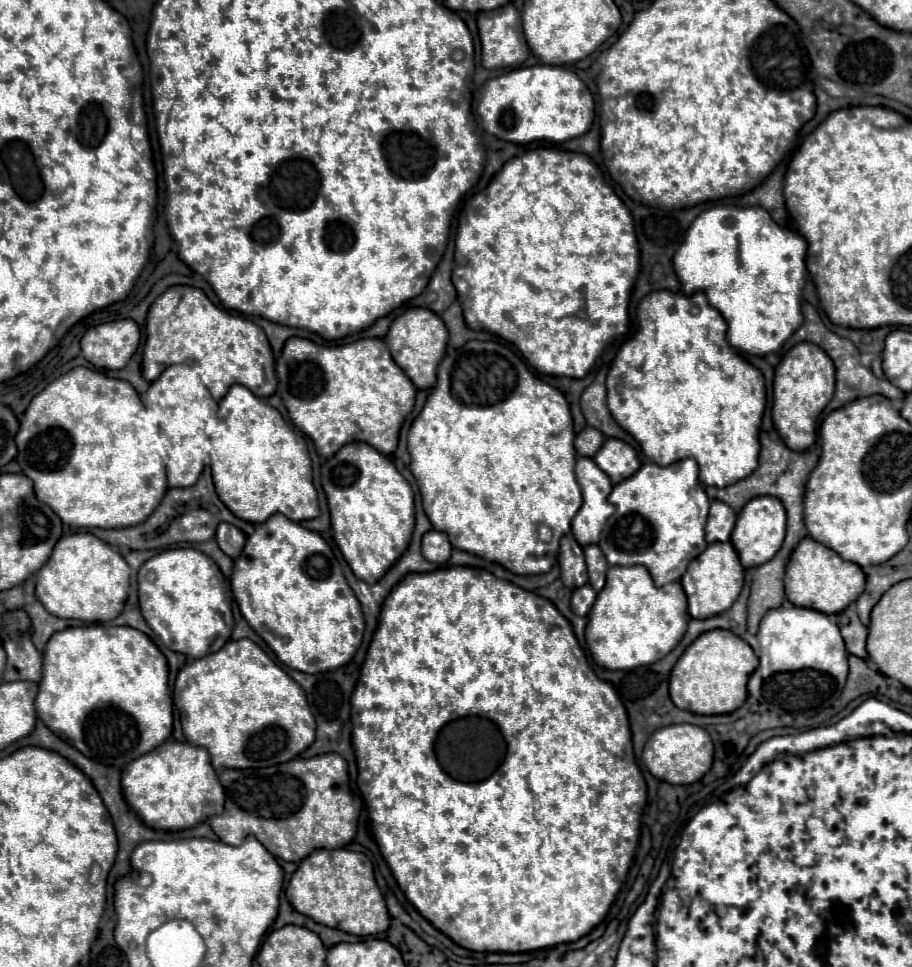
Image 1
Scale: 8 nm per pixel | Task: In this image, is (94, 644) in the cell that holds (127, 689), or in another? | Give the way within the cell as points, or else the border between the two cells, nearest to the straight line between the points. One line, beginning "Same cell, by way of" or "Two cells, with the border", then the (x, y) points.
Same cell, by way of (121, 691)

